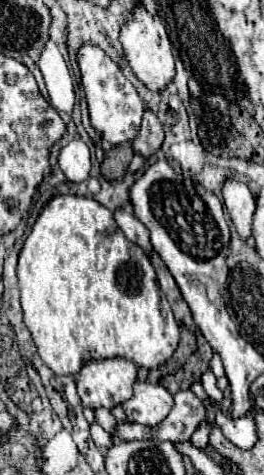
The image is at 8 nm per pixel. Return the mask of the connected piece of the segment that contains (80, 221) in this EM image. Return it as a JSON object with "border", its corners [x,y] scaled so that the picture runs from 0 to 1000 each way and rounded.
{"border":[[[208,411],[155,440],[80,520],[64,583],[95,684],[125,705],[155,756],[216,789],[292,789],[314,760],[398,752],[473,752],[557,777],[602,773],[655,747],[678,722],[678,684],[625,617],[602,608],[557,533],[473,503],[428,465],[428,448],[352,415]]]}

